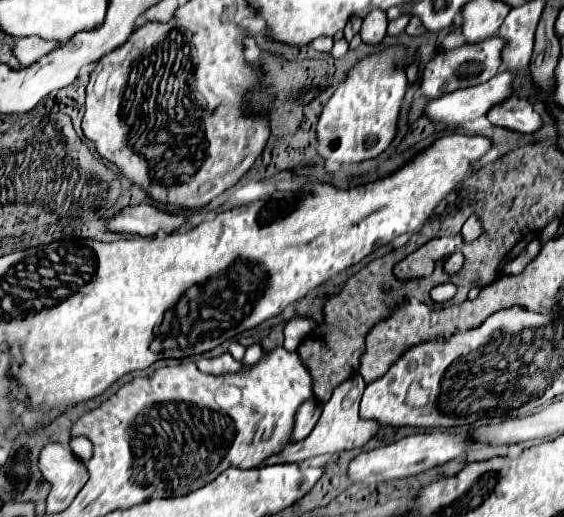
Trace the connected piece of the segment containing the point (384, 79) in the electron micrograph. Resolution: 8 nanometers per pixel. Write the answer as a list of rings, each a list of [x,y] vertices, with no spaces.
[[[389,47],[377,55],[361,59],[337,87],[333,97],[323,107],[323,113],[317,123],[317,153],[331,163],[347,165],[347,163],[361,163],[367,159],[379,157],[395,139],[397,135],[397,119],[401,111],[401,103],[407,91],[407,77],[401,67],[395,67],[395,61],[405,57],[405,47]]]

